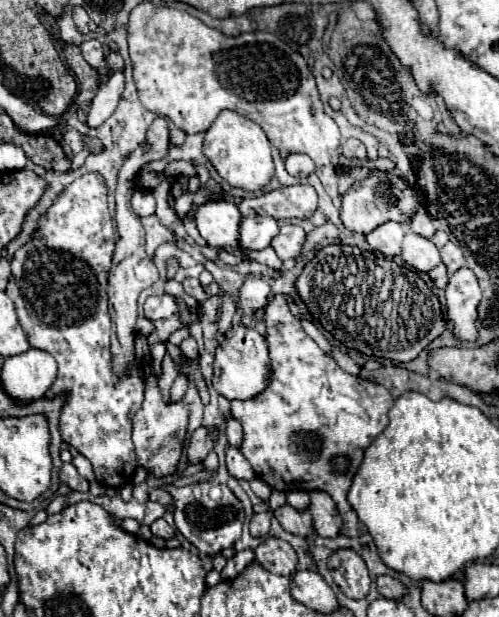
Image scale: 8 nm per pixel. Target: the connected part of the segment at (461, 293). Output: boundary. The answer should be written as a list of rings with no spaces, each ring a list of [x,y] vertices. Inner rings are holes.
[[[459,268],[445,288],[447,318],[455,324],[455,336],[459,340],[477,338],[477,304],[481,300],[481,288],[477,276],[469,268]]]

